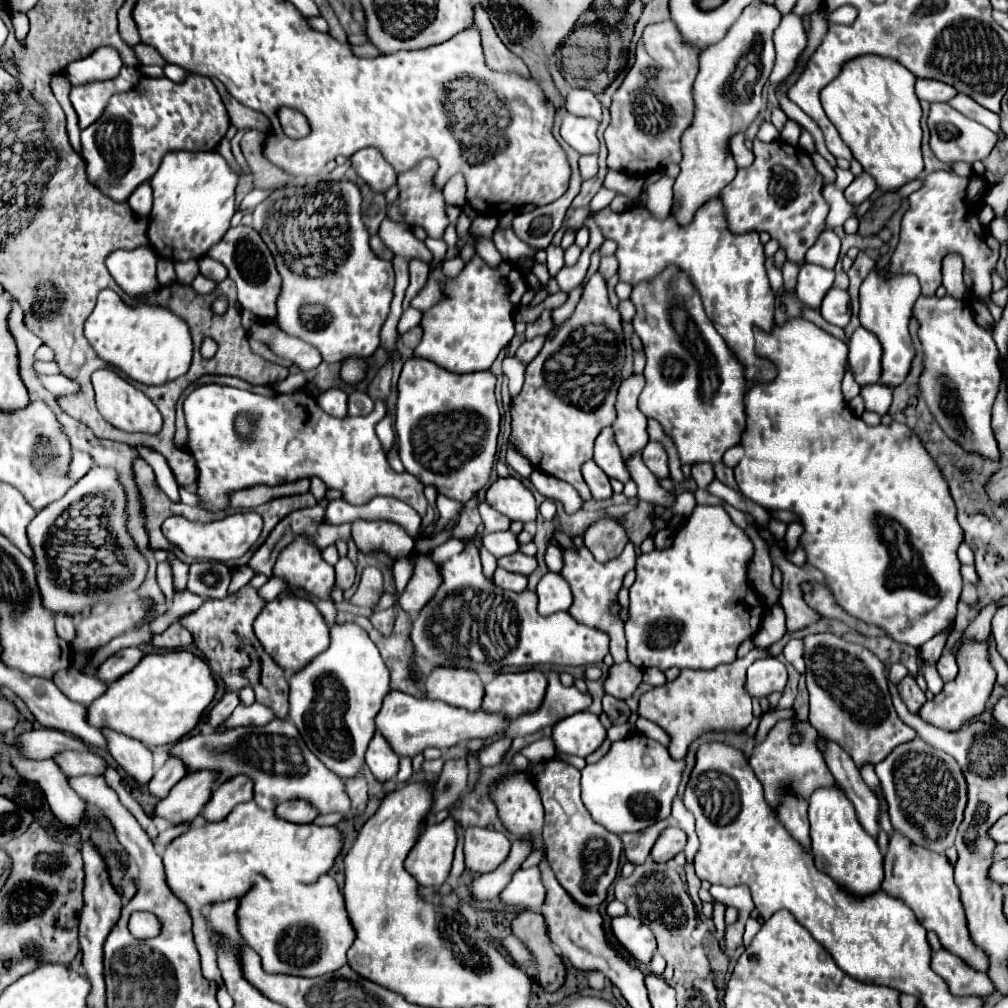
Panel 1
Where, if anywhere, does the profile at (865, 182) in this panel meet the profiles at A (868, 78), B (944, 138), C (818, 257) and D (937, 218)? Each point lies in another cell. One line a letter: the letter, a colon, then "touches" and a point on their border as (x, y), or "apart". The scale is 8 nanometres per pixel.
A: touches (872, 176)
B: apart
C: apart
D: apart

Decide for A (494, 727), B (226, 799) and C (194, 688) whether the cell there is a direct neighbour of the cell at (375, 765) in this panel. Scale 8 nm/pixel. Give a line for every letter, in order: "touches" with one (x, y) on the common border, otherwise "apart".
A: touches (387, 743)
B: apart
C: apart

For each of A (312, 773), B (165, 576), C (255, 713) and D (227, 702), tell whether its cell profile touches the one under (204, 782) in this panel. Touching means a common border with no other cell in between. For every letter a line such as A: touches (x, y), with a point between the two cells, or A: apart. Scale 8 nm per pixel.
A: touches (207, 771)
B: apart
C: apart
D: apart

